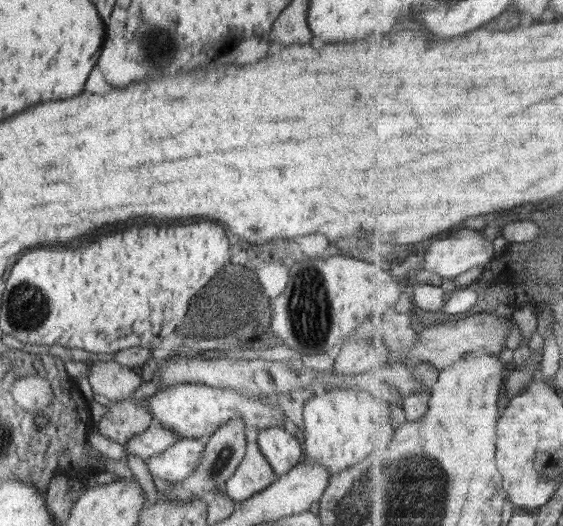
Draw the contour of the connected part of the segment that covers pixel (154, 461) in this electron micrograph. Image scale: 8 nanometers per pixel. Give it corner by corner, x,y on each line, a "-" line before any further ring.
180,438
164,452
151,456
146,464
152,476
167,481
184,480
199,465
204,452
204,442
191,438

